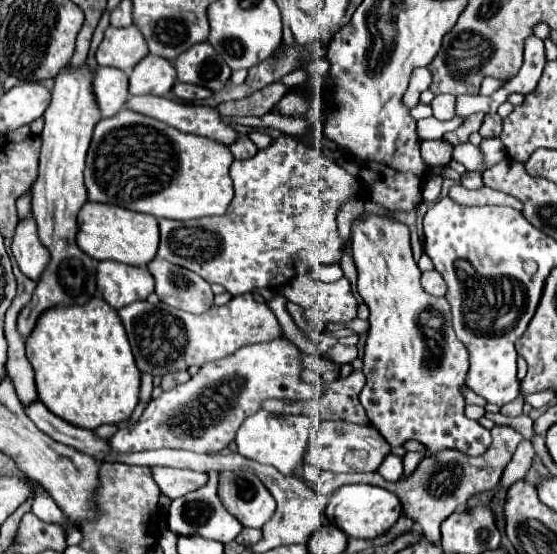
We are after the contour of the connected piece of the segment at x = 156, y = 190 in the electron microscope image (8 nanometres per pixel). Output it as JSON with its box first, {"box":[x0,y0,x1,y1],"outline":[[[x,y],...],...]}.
{"box":[84,109,234,221],"outline":[[[122,109],[114,117],[98,121],[94,127],[84,183],[88,201],[187,221],[228,211],[234,195],[228,173],[232,161],[234,157],[228,145],[216,139],[184,133],[152,117]]]}

